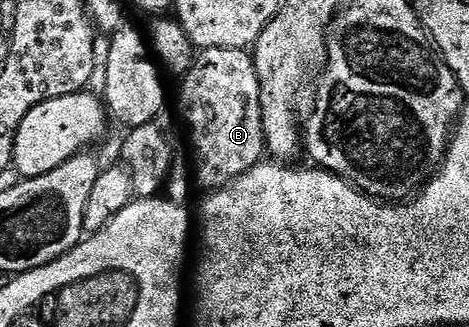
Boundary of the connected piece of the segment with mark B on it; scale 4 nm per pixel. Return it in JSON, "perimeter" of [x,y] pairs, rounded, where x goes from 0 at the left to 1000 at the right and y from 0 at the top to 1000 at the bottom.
{"perimeter":[[[431,153],[412,202],[394,220],[386,260],[394,425],[412,446],[412,465],[403,474],[403,498],[386,483],[371,495],[356,550],[356,596],[369,618],[392,624],[418,560],[446,572],[437,578],[486,575],[497,550],[559,495],[569,453],[557,343],[557,263],[529,153]]]}

